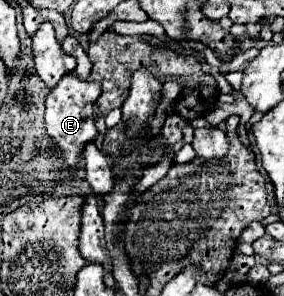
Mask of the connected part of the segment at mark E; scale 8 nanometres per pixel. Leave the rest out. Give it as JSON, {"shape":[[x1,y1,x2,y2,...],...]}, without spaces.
{"shape":[[66,73,46,97,46,131,54,139,54,143,64,149,64,159,68,167,76,167,84,143,96,139,98,135,98,129,94,127,92,105,100,97,100,93,100,83,84,81,76,73]]}

